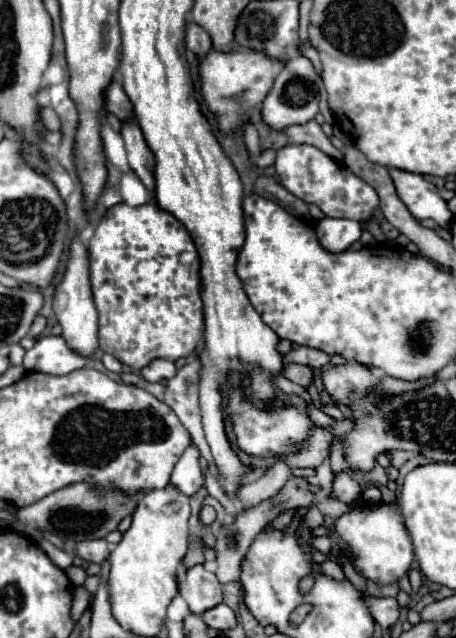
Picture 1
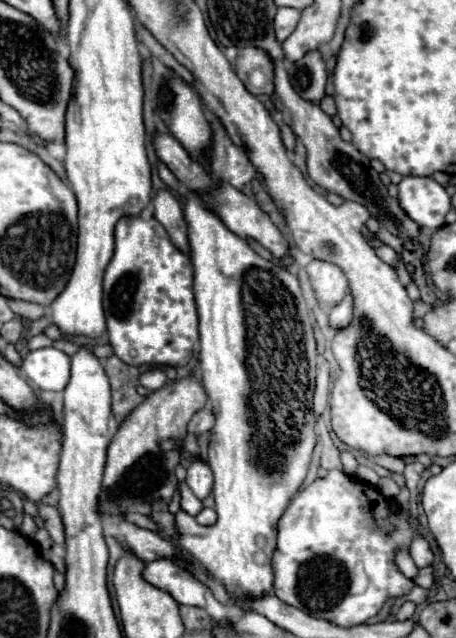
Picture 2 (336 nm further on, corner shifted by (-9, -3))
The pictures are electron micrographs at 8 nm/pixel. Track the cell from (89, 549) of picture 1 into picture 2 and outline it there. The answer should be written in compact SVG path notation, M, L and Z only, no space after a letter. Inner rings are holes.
M39 504L39 516L45 520L45 528L51 536L51 540L59 546L65 546L65 528L61 524L61 514L53 506Z

